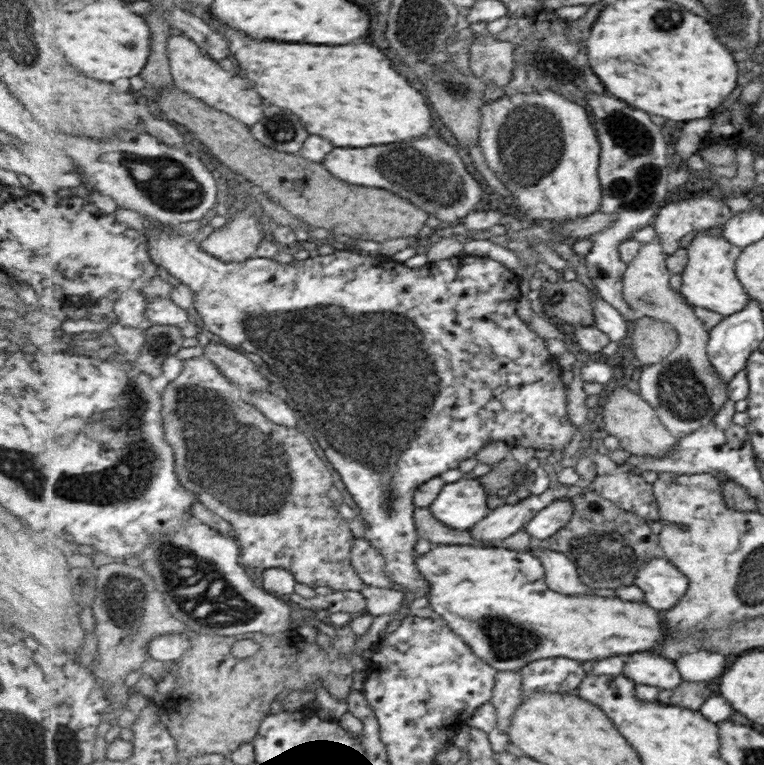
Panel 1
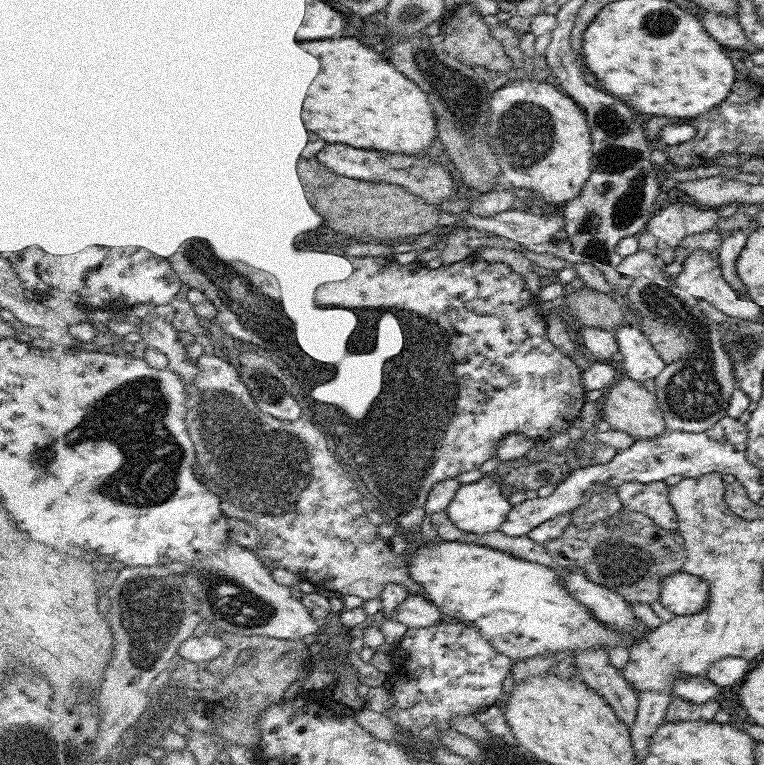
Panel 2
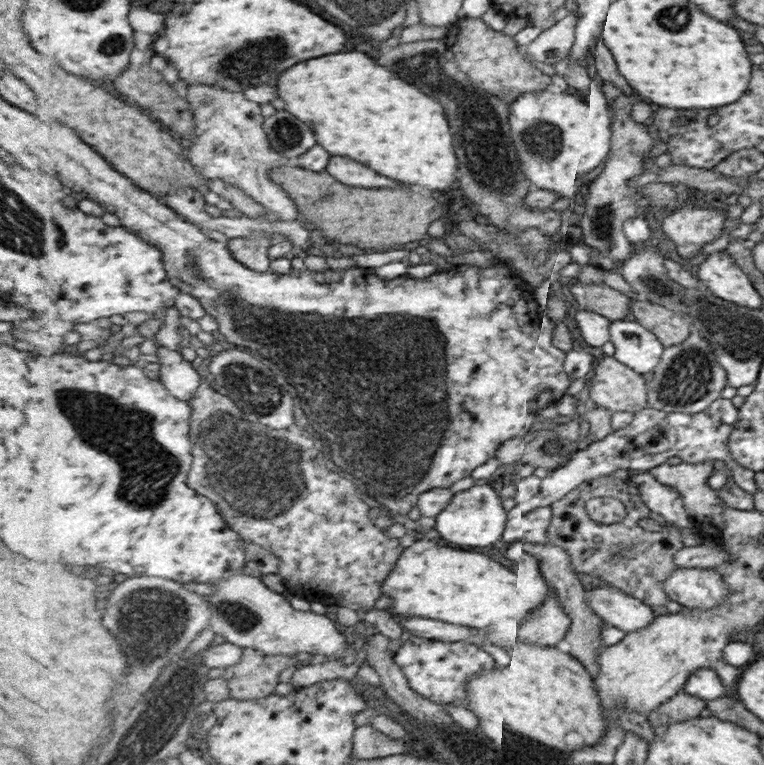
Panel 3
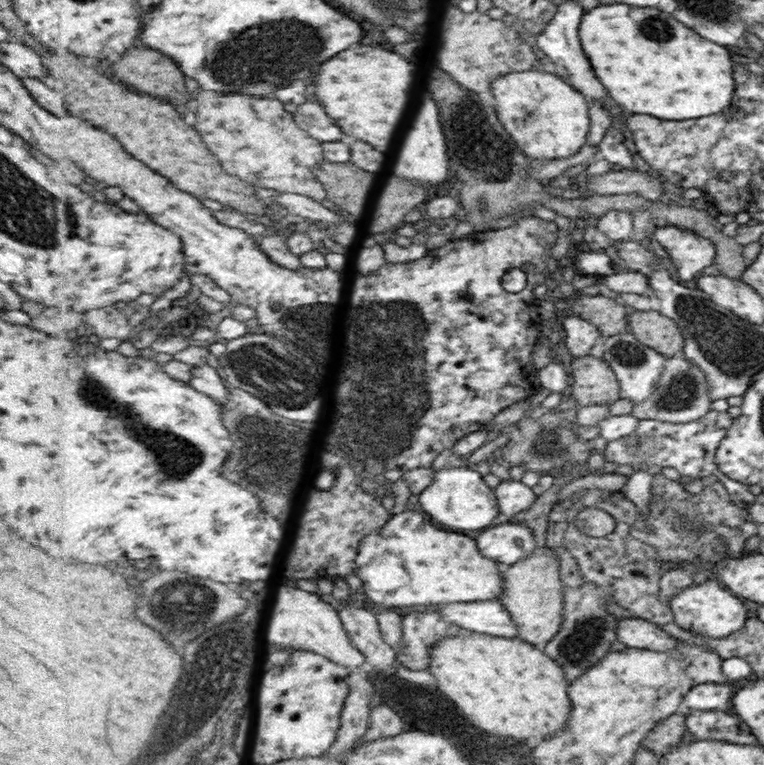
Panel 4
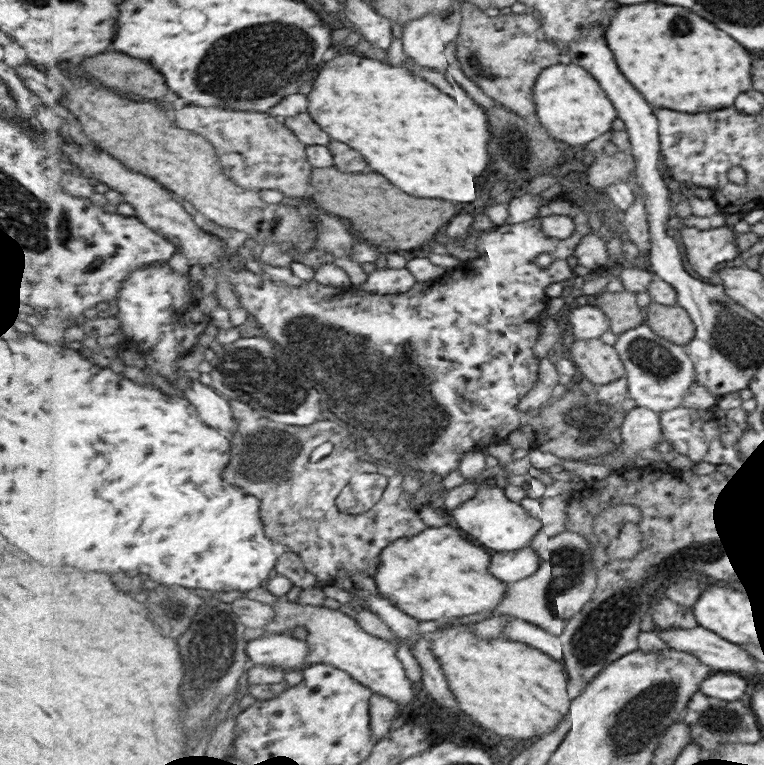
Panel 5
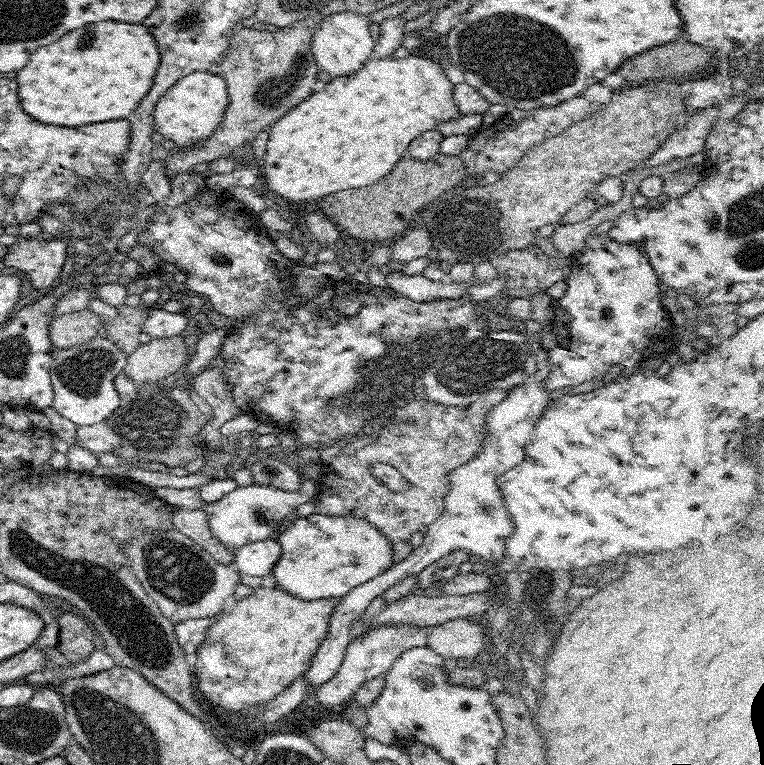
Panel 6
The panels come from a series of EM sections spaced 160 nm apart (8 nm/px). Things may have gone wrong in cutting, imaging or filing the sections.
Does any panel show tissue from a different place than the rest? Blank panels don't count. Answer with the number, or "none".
none

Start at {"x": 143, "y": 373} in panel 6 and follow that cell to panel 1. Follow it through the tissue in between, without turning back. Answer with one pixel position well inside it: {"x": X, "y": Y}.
{"x": 627, "y": 415}

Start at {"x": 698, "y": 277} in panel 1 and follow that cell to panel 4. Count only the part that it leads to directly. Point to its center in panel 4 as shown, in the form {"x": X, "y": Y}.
{"x": 733, "y": 296}

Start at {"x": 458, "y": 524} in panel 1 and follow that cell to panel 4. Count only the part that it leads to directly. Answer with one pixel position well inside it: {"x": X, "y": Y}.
{"x": 459, "y": 498}

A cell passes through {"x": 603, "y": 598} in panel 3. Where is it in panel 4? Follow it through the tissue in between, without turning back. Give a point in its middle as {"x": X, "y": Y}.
{"x": 636, "y": 632}

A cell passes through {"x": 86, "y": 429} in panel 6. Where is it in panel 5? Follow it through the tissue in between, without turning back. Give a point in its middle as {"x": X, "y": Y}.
{"x": 642, "y": 430}

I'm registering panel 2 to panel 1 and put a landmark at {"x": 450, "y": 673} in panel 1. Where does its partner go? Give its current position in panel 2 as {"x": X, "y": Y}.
{"x": 460, "y": 675}

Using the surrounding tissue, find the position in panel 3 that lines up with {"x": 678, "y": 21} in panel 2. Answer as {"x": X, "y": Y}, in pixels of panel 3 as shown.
{"x": 690, "y": 10}

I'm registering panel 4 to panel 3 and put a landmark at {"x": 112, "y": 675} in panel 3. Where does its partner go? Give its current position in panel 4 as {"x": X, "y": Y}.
{"x": 132, "y": 667}

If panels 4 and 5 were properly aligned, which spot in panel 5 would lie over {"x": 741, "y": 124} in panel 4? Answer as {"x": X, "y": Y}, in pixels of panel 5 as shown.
{"x": 753, "y": 117}

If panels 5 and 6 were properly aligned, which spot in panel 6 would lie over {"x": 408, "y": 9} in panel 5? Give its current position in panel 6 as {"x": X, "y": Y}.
{"x": 367, "y": 1}

